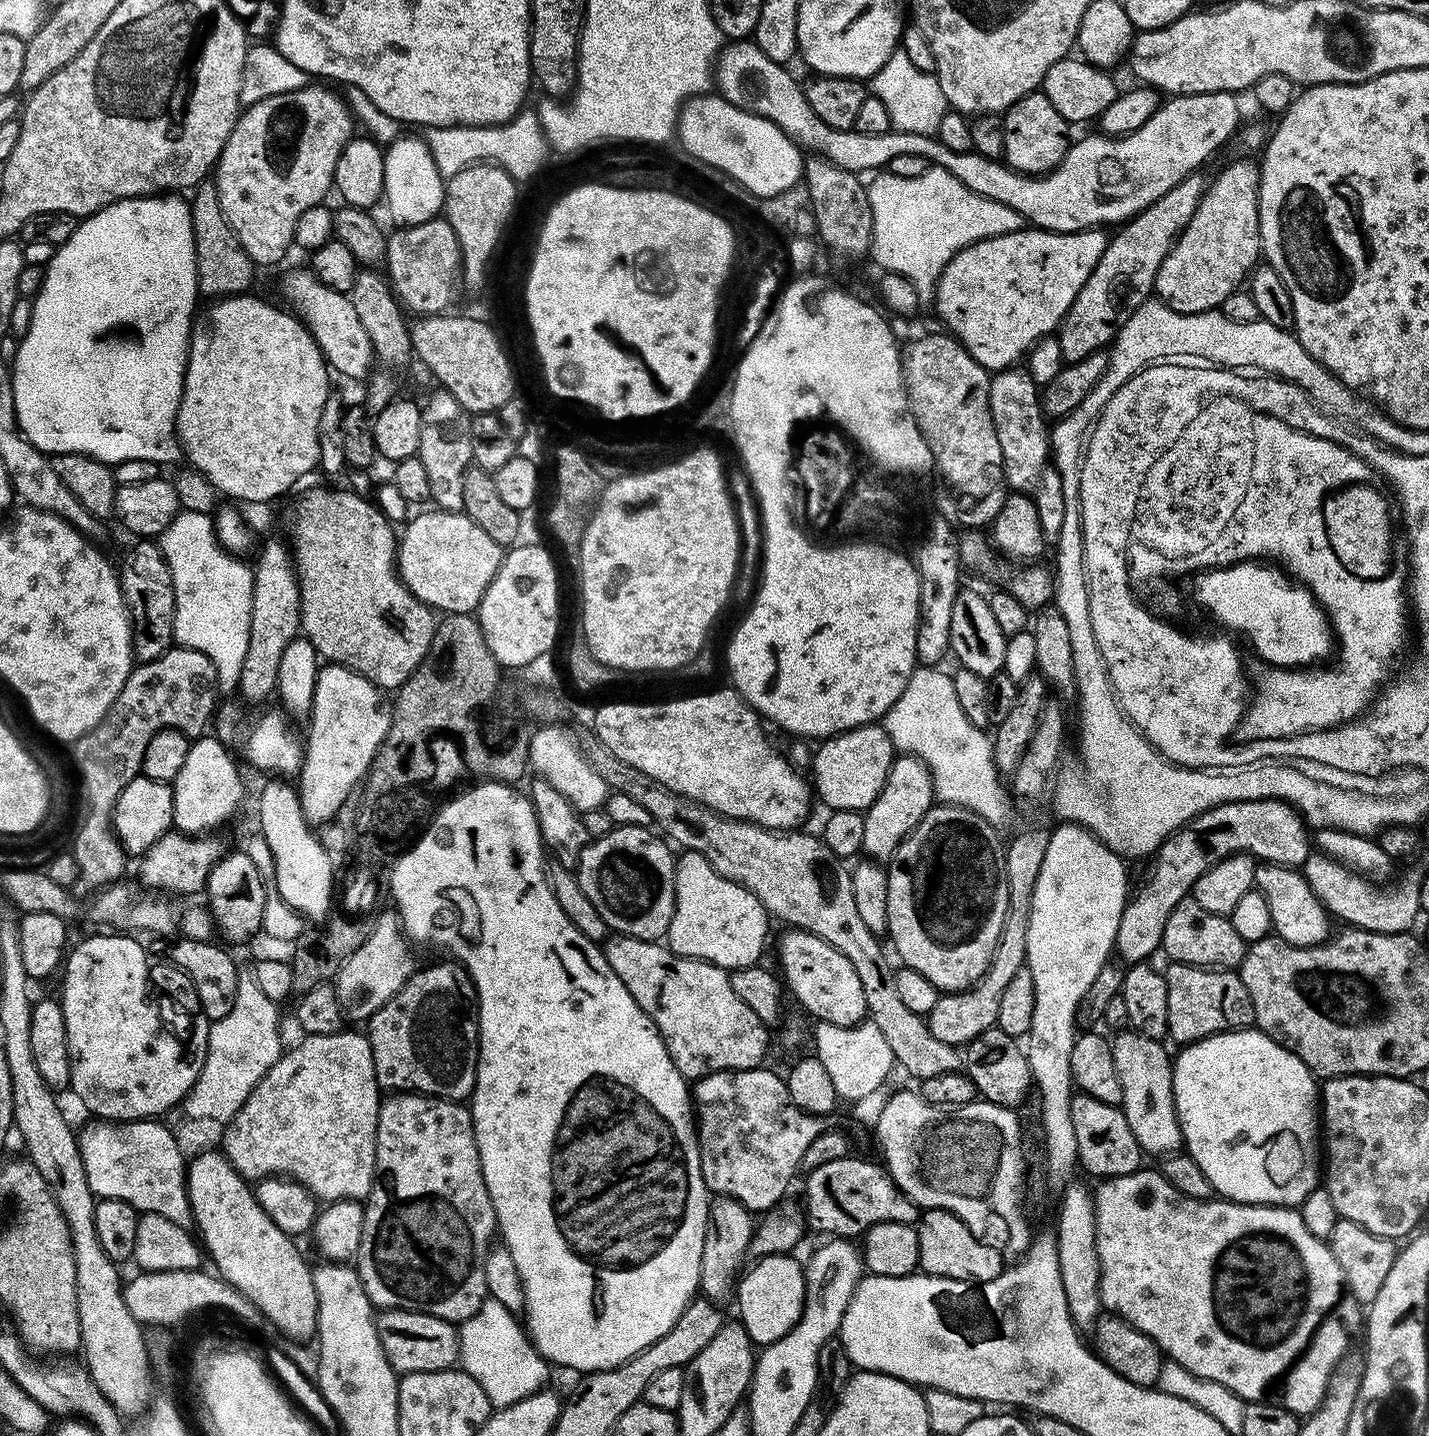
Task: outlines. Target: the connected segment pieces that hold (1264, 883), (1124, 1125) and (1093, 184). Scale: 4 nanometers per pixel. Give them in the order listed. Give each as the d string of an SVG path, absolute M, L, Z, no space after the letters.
M1260 862L1256 866L1255 887L1266 898L1266 906L1270 906L1272 932L1280 939L1303 948L1309 948L1311 944L1323 944L1329 939L1329 912L1320 905L1314 890L1310 890L1303 871L1286 864Z
M1076 1094L1072 1097L1072 1117L1074 1138L1078 1138L1076 1159L1080 1168L1084 1167L1092 1176L1100 1176L1096 1178L1128 1176L1131 1172L1141 1171L1142 1153L1138 1138L1134 1138L1134 1130L1130 1130L1130 1122L1126 1122L1123 1107Z
M751 39L734 40L725 43L716 57L714 65L714 84L719 95L729 100L747 112L758 114L767 120L773 120L786 135L801 149L809 153L824 157L830 163L836 164L842 170L863 174L871 168L873 170L887 169L888 163L901 154L919 154L926 158L929 165L944 167L954 174L976 194L984 195L998 203L1005 203L1012 210L1024 216L1029 225L1045 228L1047 232L1085 232L1088 228L1103 229L1104 224L1123 225L1142 210L1146 210L1162 194L1174 190L1178 182L1182 182L1189 174L1203 169L1203 164L1227 142L1235 137L1241 118L1235 105L1235 95L1230 92L1211 92L1210 94L1194 94L1193 96L1172 96L1165 99L1161 107L1144 125L1132 133L1123 136L1095 134L1084 136L1080 141L1069 143L1068 152L1062 158L1057 168L1043 174L1029 174L1018 172L999 159L992 159L978 153L959 152L950 150L937 135L926 133L904 133L889 130L884 133L872 133L847 128L835 128L822 118L812 108L805 89L788 73L785 65L774 62Z

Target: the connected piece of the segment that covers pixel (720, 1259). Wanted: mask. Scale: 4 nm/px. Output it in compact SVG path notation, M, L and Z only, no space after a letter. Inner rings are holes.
M717 1197L709 1205L707 1232L702 1250L702 1270L699 1291L713 1302L721 1302L736 1284L739 1266L746 1260L749 1242L754 1231L754 1218L737 1200ZM738 1270L738 1272L737 1272ZM737 1272L737 1274L736 1274Z

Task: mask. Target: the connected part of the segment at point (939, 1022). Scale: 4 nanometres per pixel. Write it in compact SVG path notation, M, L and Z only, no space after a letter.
M1024 828L1011 841L1007 841L1004 850L1006 862L1006 886L1008 887L1008 913L1002 926L998 946L994 950L988 968L979 980L964 992L946 992L937 995L934 1010L926 1017L928 1030L940 1042L953 1046L967 1046L978 1038L983 1031L997 1027L996 1019L1001 1007L1002 994L1006 986L1013 981L1014 974L1026 966L1026 930L1030 924L1030 910L1034 896L1034 882L1038 870L1042 868L1042 858L1046 854L1048 837L1045 829Z

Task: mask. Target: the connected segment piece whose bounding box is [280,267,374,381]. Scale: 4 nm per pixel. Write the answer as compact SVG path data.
M307 267L286 273L280 280L280 288L284 291L285 298L292 303L290 306L295 315L316 339L317 346L328 361L329 369L333 373L338 372L341 377L349 376L363 381L373 367L371 364L374 364L374 357L372 343L354 310L351 295L326 286Z

